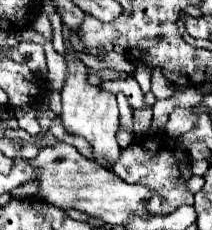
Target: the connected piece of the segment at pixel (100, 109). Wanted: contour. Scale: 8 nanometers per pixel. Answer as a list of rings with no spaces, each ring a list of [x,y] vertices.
[[[72,47],[66,49],[66,81],[60,91],[62,95],[62,123],[64,129],[70,135],[84,137],[94,147],[94,159],[106,157],[112,165],[120,157],[120,147],[116,143],[116,131],[118,131],[118,105],[116,95],[110,91],[104,91],[100,87],[92,87],[88,83],[88,67],[78,59]]]

